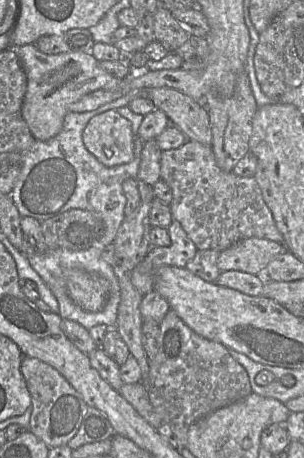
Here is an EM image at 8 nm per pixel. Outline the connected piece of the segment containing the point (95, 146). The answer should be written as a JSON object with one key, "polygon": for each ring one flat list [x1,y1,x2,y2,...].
{"polygon":[[107,110,91,118,82,138,87,150,106,167,126,164,134,158,131,122,116,110]]}

